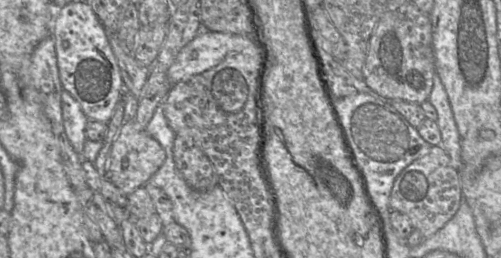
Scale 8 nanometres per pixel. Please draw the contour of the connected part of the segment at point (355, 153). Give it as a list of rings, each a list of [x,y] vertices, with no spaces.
[[[359,92],[354,95],[336,99],[337,111],[340,117],[341,128],[348,148],[351,151],[356,167],[360,171],[368,197],[374,209],[382,215],[382,223],[390,223],[389,213],[390,194],[396,177],[415,160],[425,156],[432,145],[426,142],[405,117],[391,104],[390,100],[380,97],[374,92]]]

